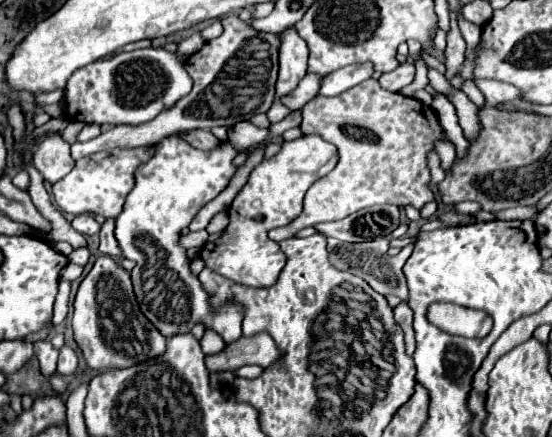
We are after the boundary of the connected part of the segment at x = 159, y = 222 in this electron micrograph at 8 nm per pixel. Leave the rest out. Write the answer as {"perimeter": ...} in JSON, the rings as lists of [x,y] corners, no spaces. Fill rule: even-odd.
{"perimeter":[[[178,135],[162,139],[152,151],[154,155],[136,169],[136,185],[128,193],[122,213],[116,217],[118,245],[124,257],[136,261],[132,283],[140,309],[166,337],[190,331],[194,323],[202,319],[206,327],[218,331],[224,343],[232,343],[242,337],[242,311],[236,305],[226,305],[218,313],[210,311],[206,291],[198,277],[190,273],[190,263],[184,257],[184,249],[178,245],[178,237],[194,215],[230,183],[236,173],[234,157],[238,151],[230,139],[220,141],[216,149],[202,151],[188,145]]]}

